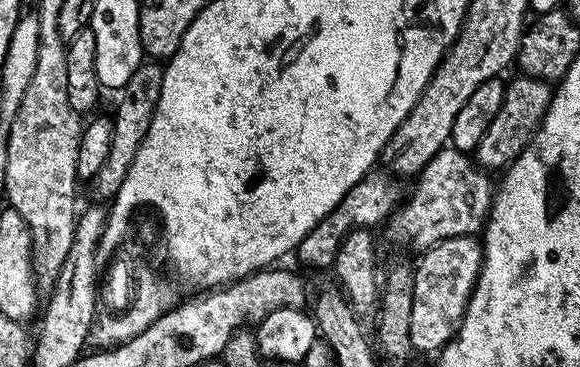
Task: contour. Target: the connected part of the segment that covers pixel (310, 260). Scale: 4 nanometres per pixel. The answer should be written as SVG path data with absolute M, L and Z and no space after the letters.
M374 170L363 176L360 182L356 182L356 186L352 186L352 190L348 190L348 194L344 194L344 198L340 198L340 202L331 212L324 214L324 218L320 218L320 222L316 222L316 226L312 226L312 230L304 234L296 249L296 257L298 256L299 262L304 267L329 269L334 263L340 242L348 233L355 228L374 230L378 223L379 227L389 220L403 199L404 188L402 192L401 186L398 185L401 183L389 171L378 171Z

